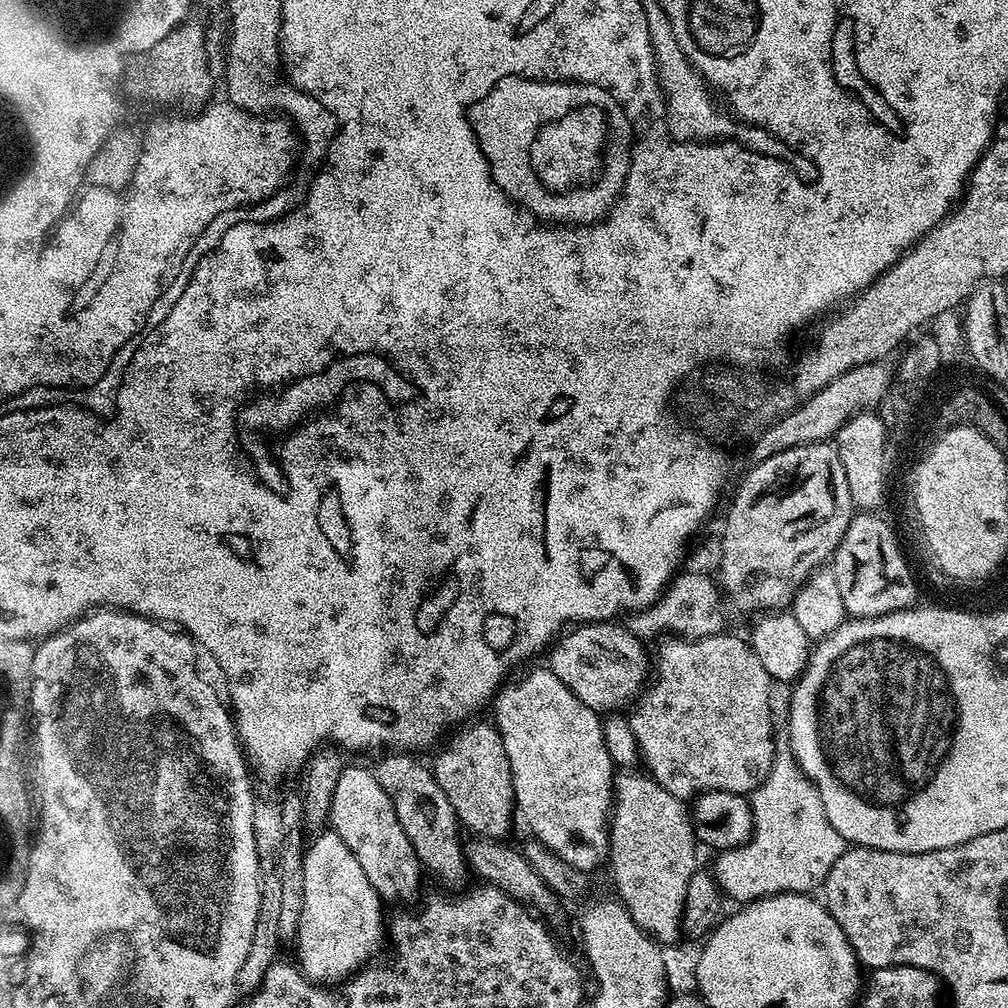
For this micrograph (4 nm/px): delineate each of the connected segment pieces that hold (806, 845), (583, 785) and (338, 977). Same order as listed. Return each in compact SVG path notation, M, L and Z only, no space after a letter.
M777 747L770 774L751 793L752 805L752 839L742 846L721 852L715 858L714 875L725 897L733 896L736 902L751 902L761 896L774 896L777 892L811 893L823 885L826 874L830 874L830 866L838 862L840 855L846 851L846 841L826 818L826 810L822 806L822 798L818 798L818 790L810 782L808 775L796 764L791 748Z
M548 666L532 668L521 680L514 680L505 683L494 697L494 723L500 732L502 746L506 746L506 758L510 758L515 807L519 815L520 812L524 815L535 839L554 850L562 862L574 866L579 872L591 873L591 868L603 865L608 858L608 829L614 799L614 765L606 750L601 717L583 705Z
M331 830L314 837L304 850L302 918L298 918L294 941L300 971L318 984L332 986L379 957L384 940L386 944L386 912L384 916L380 907L380 896L370 886L358 858L350 854L350 846Z

